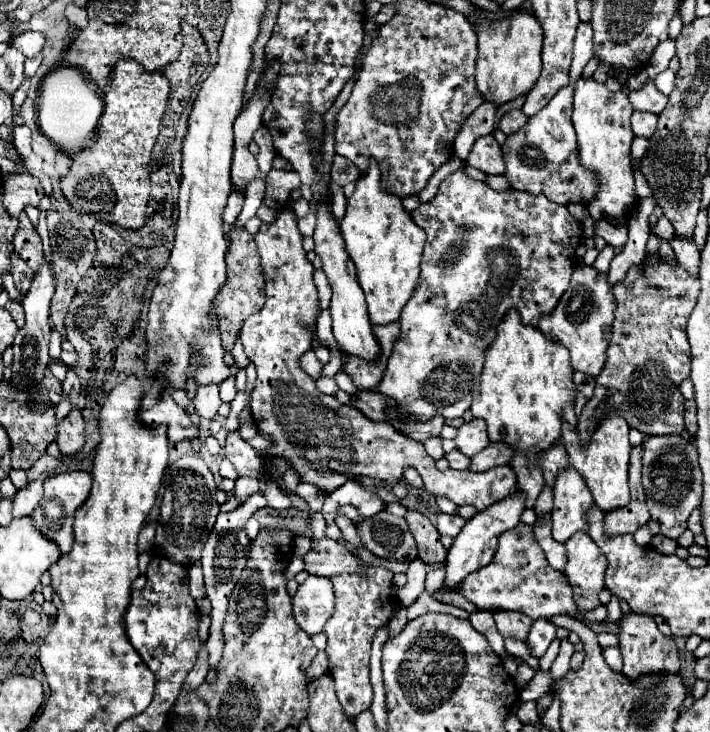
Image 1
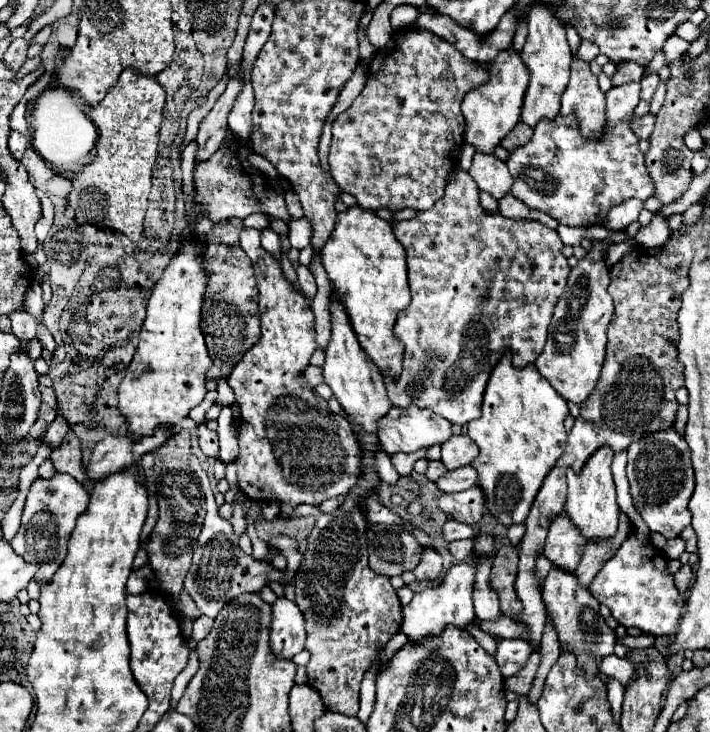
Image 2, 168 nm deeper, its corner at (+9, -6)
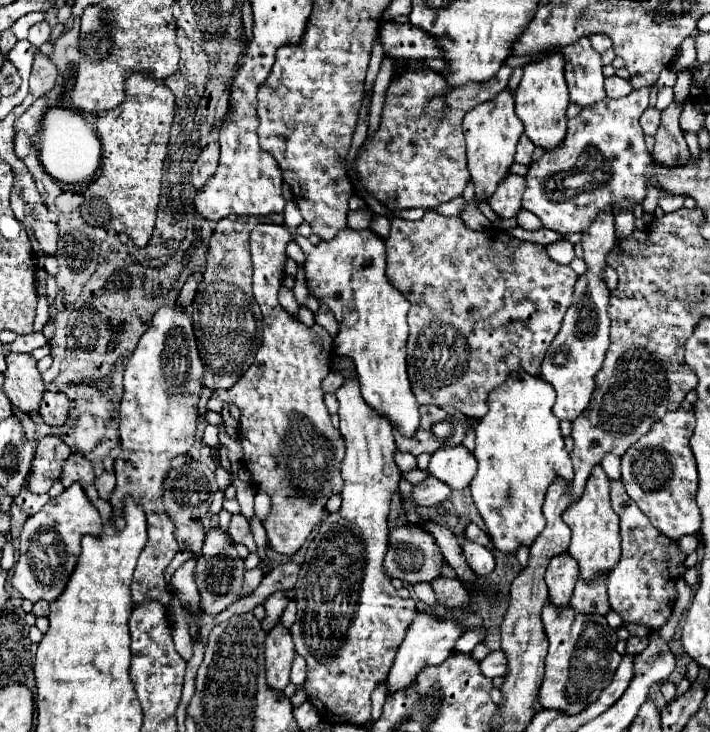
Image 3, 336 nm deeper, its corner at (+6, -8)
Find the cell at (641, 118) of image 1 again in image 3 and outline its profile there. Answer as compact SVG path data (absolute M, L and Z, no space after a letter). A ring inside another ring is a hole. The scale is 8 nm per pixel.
M648 107L642 113L642 117L640 117L640 125L642 125L642 129L644 129L646 135L654 135L656 129L658 129L658 125L660 125L660 111Z

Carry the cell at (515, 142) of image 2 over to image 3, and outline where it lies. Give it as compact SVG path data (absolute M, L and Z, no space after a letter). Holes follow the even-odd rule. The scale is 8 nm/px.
M522 135L520 141L518 141L518 149L516 149L516 163L522 163L522 165L528 165L532 161L532 151L534 151L534 143Z

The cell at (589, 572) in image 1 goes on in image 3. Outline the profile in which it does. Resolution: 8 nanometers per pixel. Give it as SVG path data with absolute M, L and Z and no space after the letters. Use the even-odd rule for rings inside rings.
M546 603L542 621L550 645L546 655L546 675L540 687L540 703L544 709L560 709L574 715L582 711L586 703L598 699L602 687L610 683L618 669L622 655L616 651L616 631L606 623L606 617L598 613L578 613L570 605L558 607Z

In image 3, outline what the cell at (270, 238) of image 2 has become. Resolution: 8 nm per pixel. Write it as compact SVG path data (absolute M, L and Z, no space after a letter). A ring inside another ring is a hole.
M282 281L282 285L280 285L280 295L278 295L278 299L280 299L280 305L282 305L286 311L290 311L294 317L298 315L296 297L294 297L294 293L284 285L284 281Z

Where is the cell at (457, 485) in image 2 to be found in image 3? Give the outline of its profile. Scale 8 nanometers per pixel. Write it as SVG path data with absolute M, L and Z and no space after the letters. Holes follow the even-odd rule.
M428 477L412 491L412 499L418 505L440 505L442 501L450 499L450 495L452 495L452 487L448 487L446 483L438 483L436 477Z

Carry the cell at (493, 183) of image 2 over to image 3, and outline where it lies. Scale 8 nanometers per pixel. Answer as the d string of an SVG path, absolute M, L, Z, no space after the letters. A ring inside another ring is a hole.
M506 173L502 183L498 183L496 191L488 197L488 205L494 209L496 215L502 217L516 217L516 213L522 209L522 193L524 193L526 181L522 175Z

